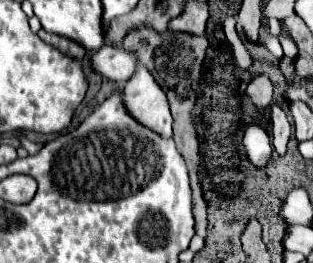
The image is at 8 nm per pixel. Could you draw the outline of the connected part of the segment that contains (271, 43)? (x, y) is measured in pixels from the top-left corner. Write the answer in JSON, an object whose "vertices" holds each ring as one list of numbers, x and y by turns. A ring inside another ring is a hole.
{"vertices":[[261,25,261,29,259,29,259,35,265,39,263,41,263,45,277,57,277,59,281,59,283,57,283,49,281,49,281,43,277,41,277,37,273,37,271,33,269,33,269,27,263,27]]}

